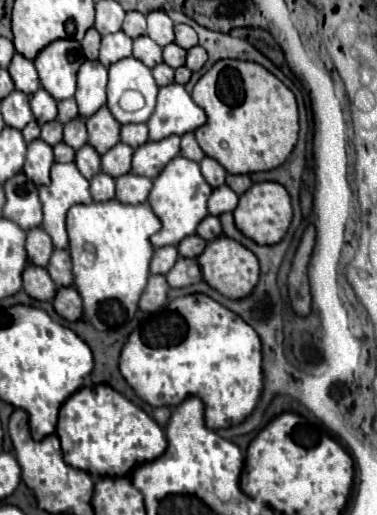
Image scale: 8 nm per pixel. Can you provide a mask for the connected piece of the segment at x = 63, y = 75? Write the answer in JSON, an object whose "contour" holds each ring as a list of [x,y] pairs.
{"contour":[[[56,40],[36,56],[36,70],[42,86],[56,100],[72,98],[76,92],[76,74],[84,64],[84,54],[76,40]]]}

